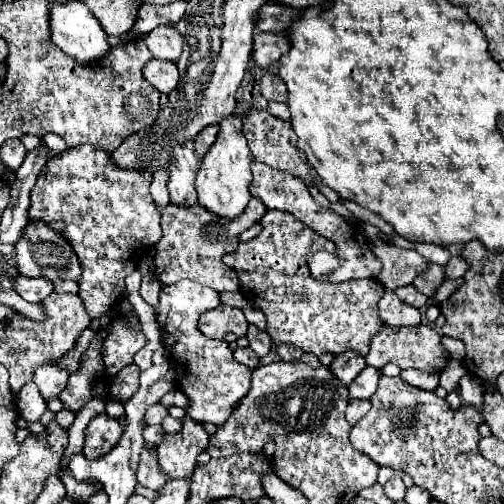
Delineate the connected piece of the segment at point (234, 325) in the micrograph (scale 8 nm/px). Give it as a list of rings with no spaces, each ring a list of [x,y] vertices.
[[[221,304],[219,308],[205,312],[199,318],[199,330],[209,336],[209,338],[217,338],[217,340],[225,340],[225,342],[235,342],[241,336],[245,336],[247,332],[247,320],[243,316],[243,312],[239,308],[231,308]]]

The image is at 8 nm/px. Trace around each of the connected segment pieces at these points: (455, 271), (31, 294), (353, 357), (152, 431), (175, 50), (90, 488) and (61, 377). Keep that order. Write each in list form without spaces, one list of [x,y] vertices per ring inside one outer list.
[[[453,256],[453,258],[447,262],[445,270],[447,270],[447,280],[461,278],[461,276],[463,276],[463,272],[467,270],[467,262],[465,262],[461,256]]]
[[[20,275],[14,279],[13,288],[27,302],[41,302],[53,292],[53,284],[43,277],[29,278]]]
[[[343,352],[333,360],[331,370],[343,384],[351,384],[365,366],[365,356],[359,356],[359,352]]]
[[[161,425],[145,426],[145,434],[143,436],[145,436],[145,442],[149,442],[153,446],[159,446],[161,440],[163,440],[164,431]]]
[[[171,24],[153,28],[151,32],[145,34],[143,40],[155,58],[163,58],[171,62],[177,62],[183,48],[183,38]]]
[[[61,465],[57,473],[59,479],[63,482],[67,497],[74,502],[82,501],[87,502],[89,498],[100,490],[103,490],[101,483],[83,485],[77,482],[71,473],[69,468],[65,469]]]
[[[39,366],[33,372],[33,382],[37,384],[45,400],[57,398],[67,386],[67,378],[69,378],[69,372],[63,372],[63,368],[55,368],[55,366]]]

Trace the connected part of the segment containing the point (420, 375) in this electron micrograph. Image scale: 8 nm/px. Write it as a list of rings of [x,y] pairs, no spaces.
[[[401,370],[401,378],[403,378],[405,382],[409,382],[411,386],[421,388],[421,390],[431,390],[431,392],[435,392],[437,386],[439,386],[439,376],[433,376],[433,374],[429,374],[429,372]]]

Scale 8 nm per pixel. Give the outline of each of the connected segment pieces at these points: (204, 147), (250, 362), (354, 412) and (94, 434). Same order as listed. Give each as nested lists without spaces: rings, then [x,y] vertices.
[[[213,124],[213,126],[207,126],[207,128],[203,128],[203,132],[199,132],[199,136],[195,136],[195,152],[199,154],[199,156],[203,156],[209,148],[211,148],[211,144],[215,142],[215,138],[217,138],[217,132],[219,132],[219,126],[217,124]]]
[[[237,348],[233,356],[235,356],[235,360],[239,364],[245,364],[247,368],[253,368],[255,370],[259,366],[259,358],[255,356],[255,352],[251,348]]]
[[[351,400],[347,410],[345,410],[345,418],[347,422],[353,426],[357,420],[361,420],[367,412],[371,410],[371,402],[369,400]]]
[[[107,414],[95,416],[85,430],[83,456],[89,460],[103,456],[119,442],[121,434],[123,434],[123,426],[115,418],[109,418]]]

